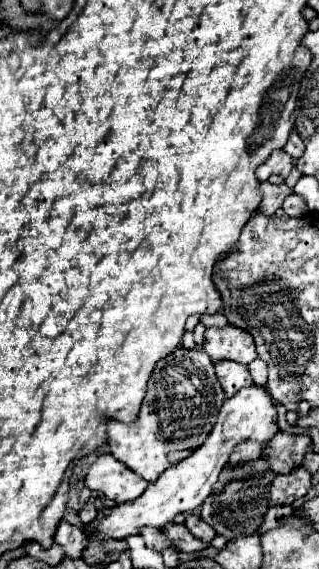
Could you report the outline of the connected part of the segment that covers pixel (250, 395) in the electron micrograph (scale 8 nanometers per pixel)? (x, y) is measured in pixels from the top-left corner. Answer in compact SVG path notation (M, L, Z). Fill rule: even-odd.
M251 385L241 391L237 391L231 399L227 399L217 415L217 423L213 431L207 437L207 443L195 449L187 459L181 463L169 467L165 475L161 475L155 483L151 483L145 493L131 501L131 503L121 503L111 509L109 515L105 515L101 521L93 521L89 525L83 525L83 531L91 533L93 537L99 539L127 539L129 535L139 535L143 527L165 527L175 515L179 513L191 513L195 511L209 495L211 487L217 481L221 469L229 463L229 455L235 445L253 439L259 443L269 441L275 433L279 431L279 421L277 421L277 407L271 395L265 391L265 387Z

